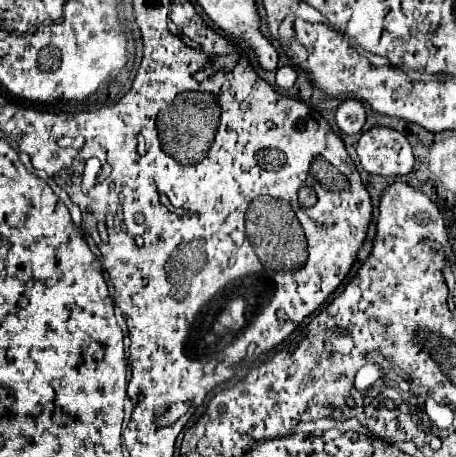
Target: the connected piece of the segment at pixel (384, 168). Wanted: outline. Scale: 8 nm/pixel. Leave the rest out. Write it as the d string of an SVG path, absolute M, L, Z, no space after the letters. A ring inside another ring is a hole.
M372 128L364 132L356 146L362 168L376 176L406 176L412 172L414 156L408 140L390 128Z

